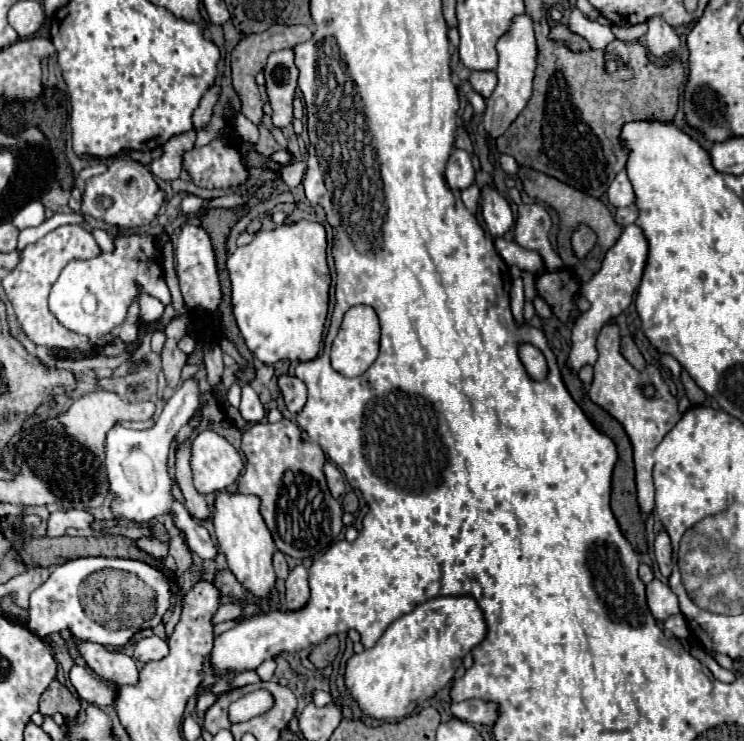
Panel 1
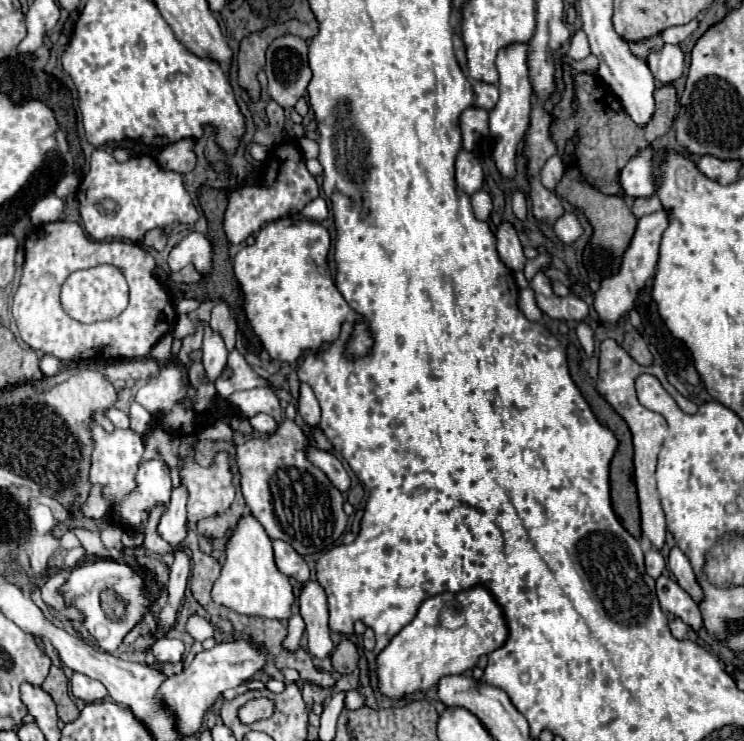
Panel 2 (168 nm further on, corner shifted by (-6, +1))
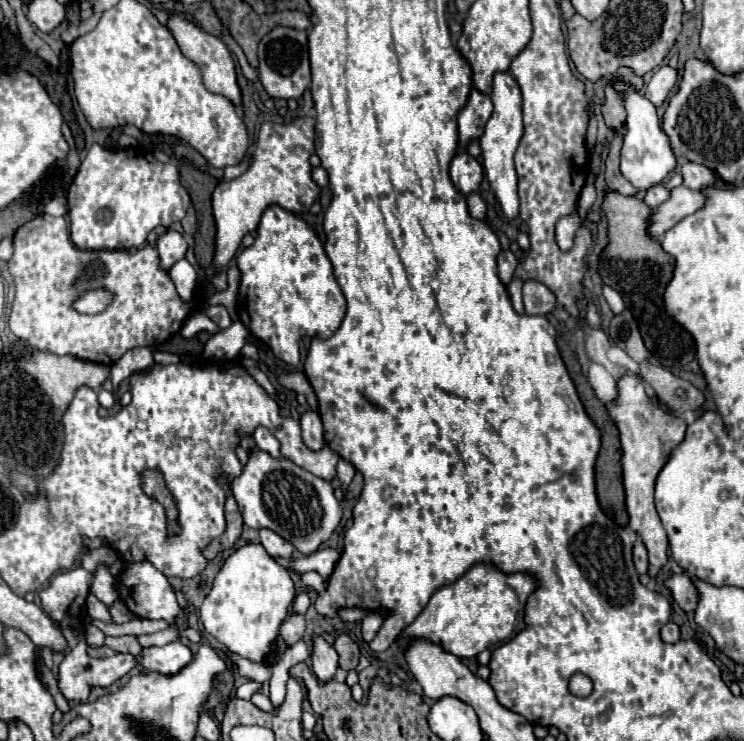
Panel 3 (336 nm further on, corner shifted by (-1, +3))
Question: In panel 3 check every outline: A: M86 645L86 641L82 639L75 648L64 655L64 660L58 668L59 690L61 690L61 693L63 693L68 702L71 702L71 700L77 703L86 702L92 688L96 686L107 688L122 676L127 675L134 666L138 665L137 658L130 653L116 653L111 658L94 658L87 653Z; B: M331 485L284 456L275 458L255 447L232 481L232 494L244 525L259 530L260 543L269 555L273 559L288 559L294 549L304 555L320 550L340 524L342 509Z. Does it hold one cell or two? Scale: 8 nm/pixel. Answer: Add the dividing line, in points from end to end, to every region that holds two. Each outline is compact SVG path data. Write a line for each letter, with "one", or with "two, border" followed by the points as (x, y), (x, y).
A: one
B: two, border (259, 530), (262, 528), (272, 529), (286, 539), (294, 548)

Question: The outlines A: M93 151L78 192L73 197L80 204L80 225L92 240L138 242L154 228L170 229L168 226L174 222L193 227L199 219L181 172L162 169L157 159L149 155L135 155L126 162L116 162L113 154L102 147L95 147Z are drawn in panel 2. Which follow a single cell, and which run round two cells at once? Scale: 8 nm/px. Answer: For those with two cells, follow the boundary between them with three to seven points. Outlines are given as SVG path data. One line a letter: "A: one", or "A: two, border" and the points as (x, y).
A: one

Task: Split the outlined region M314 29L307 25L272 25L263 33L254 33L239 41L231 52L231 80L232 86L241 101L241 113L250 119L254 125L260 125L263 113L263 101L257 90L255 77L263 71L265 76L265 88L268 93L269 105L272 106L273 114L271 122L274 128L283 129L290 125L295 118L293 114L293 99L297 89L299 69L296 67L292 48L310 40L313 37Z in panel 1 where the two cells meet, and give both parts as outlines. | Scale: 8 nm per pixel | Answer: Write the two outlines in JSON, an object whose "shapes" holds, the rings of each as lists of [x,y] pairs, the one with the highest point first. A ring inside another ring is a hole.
{"shapes":[[[[272,25],[267,30],[264,30],[263,33],[254,33],[245,36],[231,52],[231,83],[240,98],[241,113],[250,119],[254,125],[260,125],[262,116],[264,115],[263,101],[261,100],[261,95],[257,90],[257,83],[255,81],[256,74],[263,71],[270,53],[293,48],[299,43],[308,41],[313,37],[313,32],[314,29],[307,27],[307,25]]],[[[292,48],[270,53],[263,73],[269,105],[273,109],[271,122],[274,128],[282,130],[295,118],[293,99],[295,99],[299,69],[296,67]]]]}

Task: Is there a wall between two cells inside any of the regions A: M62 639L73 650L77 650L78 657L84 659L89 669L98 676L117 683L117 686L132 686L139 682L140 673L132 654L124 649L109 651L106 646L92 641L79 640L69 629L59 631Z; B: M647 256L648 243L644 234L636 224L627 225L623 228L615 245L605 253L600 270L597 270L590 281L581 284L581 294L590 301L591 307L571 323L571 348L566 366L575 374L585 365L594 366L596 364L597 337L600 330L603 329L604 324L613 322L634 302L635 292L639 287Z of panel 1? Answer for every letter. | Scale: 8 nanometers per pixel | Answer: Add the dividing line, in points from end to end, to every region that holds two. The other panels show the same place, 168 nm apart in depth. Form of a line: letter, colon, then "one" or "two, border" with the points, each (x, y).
A: one
B: one

